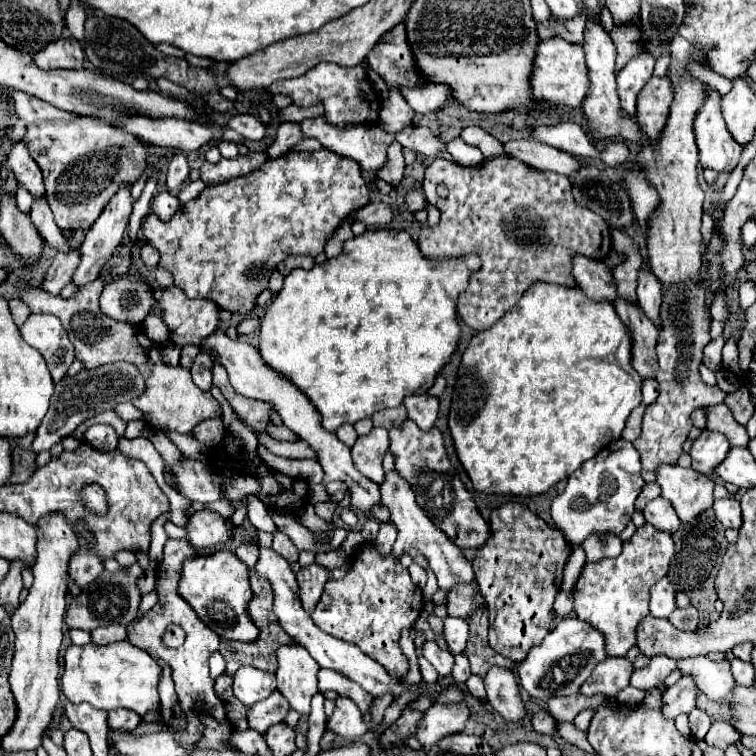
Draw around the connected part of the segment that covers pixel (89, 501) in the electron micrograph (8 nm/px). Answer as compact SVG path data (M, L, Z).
M92 484L92 486L86 486L82 490L82 496L84 496L84 502L86 506L94 512L94 514L106 514L106 508L108 508L108 502L104 498L104 492L100 486Z

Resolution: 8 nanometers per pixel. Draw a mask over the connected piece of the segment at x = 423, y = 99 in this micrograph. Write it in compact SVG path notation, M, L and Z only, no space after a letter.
M424 84L424 86L414 86L414 88L400 88L400 90L404 94L402 98L418 114L436 112L450 102L450 90L438 84Z

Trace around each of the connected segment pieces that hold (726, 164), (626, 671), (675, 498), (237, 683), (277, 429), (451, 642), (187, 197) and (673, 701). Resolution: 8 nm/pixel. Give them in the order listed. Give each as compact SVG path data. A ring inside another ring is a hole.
M708 88L708 100L696 114L694 122L696 144L700 150L700 166L716 172L732 172L742 154L742 146L726 132L726 124L720 112L720 94Z
M606 658L594 668L590 678L582 684L580 692L588 697L596 694L616 696L622 688L630 684L632 672L634 666L628 658Z
M666 464L658 468L656 482L662 488L662 496L674 504L682 522L696 520L714 504L714 480L708 474Z
M242 666L236 674L234 674L234 696L250 706L262 698L268 698L274 690L276 690L276 682L274 682L274 674L252 668L252 666Z
M268 424L268 426L266 426L266 432L268 432L270 436L274 436L276 440L286 440L286 442L296 442L296 440L298 440L298 436L296 436L292 430L288 430L286 426Z
M444 618L444 640L452 656L460 654L466 648L468 622L464 622L464 618Z
M196 180L196 182L186 182L182 188L180 188L180 192L178 192L178 198L180 198L180 202L182 204L186 204L186 202L190 202L190 200L194 200L202 190L206 188L206 184L202 182L202 180Z
M680 678L676 684L666 686L662 714L674 720L678 714L690 714L696 708L696 684L692 678Z

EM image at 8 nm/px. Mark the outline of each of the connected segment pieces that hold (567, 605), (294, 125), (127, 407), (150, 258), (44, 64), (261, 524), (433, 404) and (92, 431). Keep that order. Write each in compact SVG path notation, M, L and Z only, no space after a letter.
M558 592L558 598L554 600L554 618L566 618L572 614L572 596L566 592Z
M282 122L276 130L276 142L268 148L266 156L268 158L278 158L278 156L286 154L286 150L296 146L300 140L302 140L300 124L298 122Z
M126 402L126 404L116 406L116 412L118 412L124 420L144 420L144 422L146 422L144 414L142 414L142 412L138 412L138 408L134 408L134 404L132 404L132 402Z
M144 244L142 246L142 254L140 254L140 258L142 258L142 262L146 264L146 266L158 266L158 260L160 260L160 254L158 254L158 250L156 248L152 248L150 244Z
M62 38L58 42L52 42L38 54L34 54L34 62L42 70L54 70L54 68L80 70L84 64L84 50L78 40Z
M246 496L244 498L248 506L248 520L262 532L276 532L276 524L270 516L270 510L256 498L256 496Z
M418 394L418 396L408 396L404 400L408 418L414 420L422 430L430 430L438 416L438 398L430 394Z
M94 424L84 432L84 442L100 452L112 452L118 446L118 434L108 424Z

